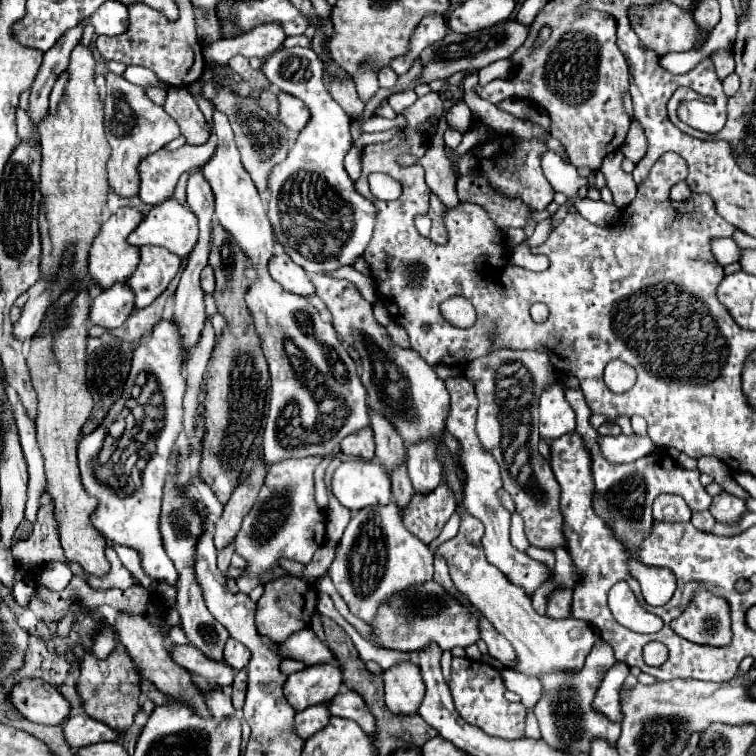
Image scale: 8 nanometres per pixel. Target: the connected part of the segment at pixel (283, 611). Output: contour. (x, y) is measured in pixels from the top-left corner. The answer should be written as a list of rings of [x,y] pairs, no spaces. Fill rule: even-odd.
[[[284,577],[284,579],[270,581],[264,587],[264,595],[258,601],[258,633],[264,637],[270,637],[276,643],[282,643],[292,633],[310,627],[312,615],[316,613],[318,597],[317,589],[312,590],[306,581],[298,577]]]

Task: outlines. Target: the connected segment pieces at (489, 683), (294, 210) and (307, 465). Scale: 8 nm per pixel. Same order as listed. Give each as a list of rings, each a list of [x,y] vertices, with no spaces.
[[[454,657],[448,687],[450,687],[452,699],[454,699],[454,707],[466,723],[476,725],[484,733],[502,737],[502,739],[518,739],[524,735],[526,707],[522,703],[506,701],[506,697],[504,697],[506,689],[504,689],[498,669],[486,665],[484,661]]]
[[[292,47],[292,49],[280,49],[272,57],[266,59],[262,65],[262,73],[268,77],[272,85],[276,85],[280,91],[290,93],[306,103],[310,109],[310,123],[300,131],[294,147],[290,149],[288,157],[278,163],[270,175],[268,175],[268,187],[270,193],[278,199],[270,199],[270,209],[268,209],[268,219],[274,227],[274,235],[284,247],[286,255],[304,267],[306,273],[328,273],[336,271],[344,265],[354,265],[358,257],[364,255],[364,249],[372,237],[374,229],[374,217],[376,217],[376,207],[362,197],[354,189],[354,181],[348,177],[344,169],[344,157],[352,147],[352,137],[350,137],[350,117],[344,113],[344,109],[330,97],[328,89],[322,83],[322,63],[318,55],[308,49],[308,47]]]
[[[302,457],[270,465],[264,487],[234,539],[236,551],[250,563],[246,567],[246,575],[236,579],[242,593],[250,593],[258,587],[258,573],[272,569],[280,557],[310,563],[316,549],[324,545],[326,513],[314,499],[314,469],[320,461],[322,457]]]

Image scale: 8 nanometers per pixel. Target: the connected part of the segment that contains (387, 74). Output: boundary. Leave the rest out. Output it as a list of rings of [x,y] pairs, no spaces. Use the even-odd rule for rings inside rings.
[[[382,67],[378,71],[378,81],[380,81],[380,87],[394,87],[398,75],[390,69],[390,67]]]

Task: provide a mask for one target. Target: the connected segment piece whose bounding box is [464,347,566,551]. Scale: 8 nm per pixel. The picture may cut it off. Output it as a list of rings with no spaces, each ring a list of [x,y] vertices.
[[[490,349],[486,357],[478,357],[478,361],[470,361],[464,373],[476,387],[476,395],[480,401],[476,433],[486,451],[490,451],[500,465],[504,489],[512,495],[516,503],[518,515],[524,519],[524,533],[530,545],[540,549],[558,549],[566,547],[566,537],[562,533],[562,513],[560,513],[560,485],[550,469],[550,463],[538,453],[538,399],[550,381],[556,381],[556,371],[550,365],[546,353],[540,351],[514,351],[514,349]]]

